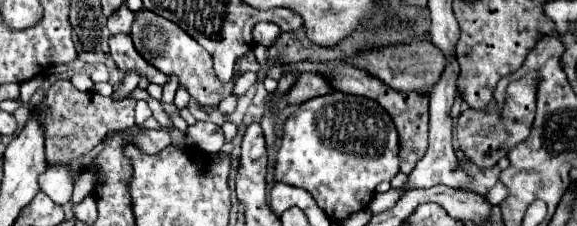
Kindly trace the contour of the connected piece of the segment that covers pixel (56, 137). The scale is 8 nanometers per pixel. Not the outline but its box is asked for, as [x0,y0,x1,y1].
[40,80,134,182]

